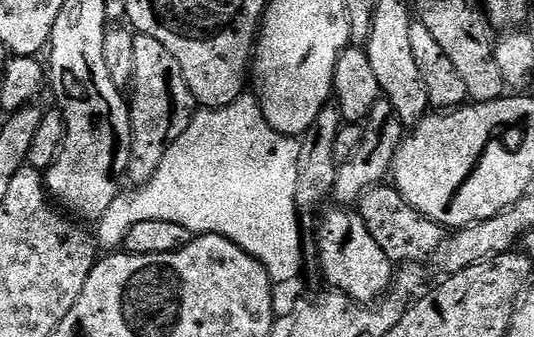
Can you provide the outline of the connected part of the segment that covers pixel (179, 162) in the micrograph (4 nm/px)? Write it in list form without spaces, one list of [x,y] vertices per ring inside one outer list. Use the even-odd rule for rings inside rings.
[[[254,94],[238,96],[224,108],[196,111],[189,130],[185,130],[185,134],[169,146],[165,158],[161,158],[157,174],[153,174],[147,184],[131,190],[135,192],[120,191],[109,210],[99,217],[99,229],[93,232],[98,247],[107,248],[103,250],[122,249],[129,230],[133,230],[137,222],[177,222],[177,226],[185,226],[185,230],[192,234],[227,236],[241,246],[245,254],[261,262],[276,285],[297,279],[303,268],[303,232],[294,202],[299,143],[296,137],[281,134],[269,126],[259,98]]]

